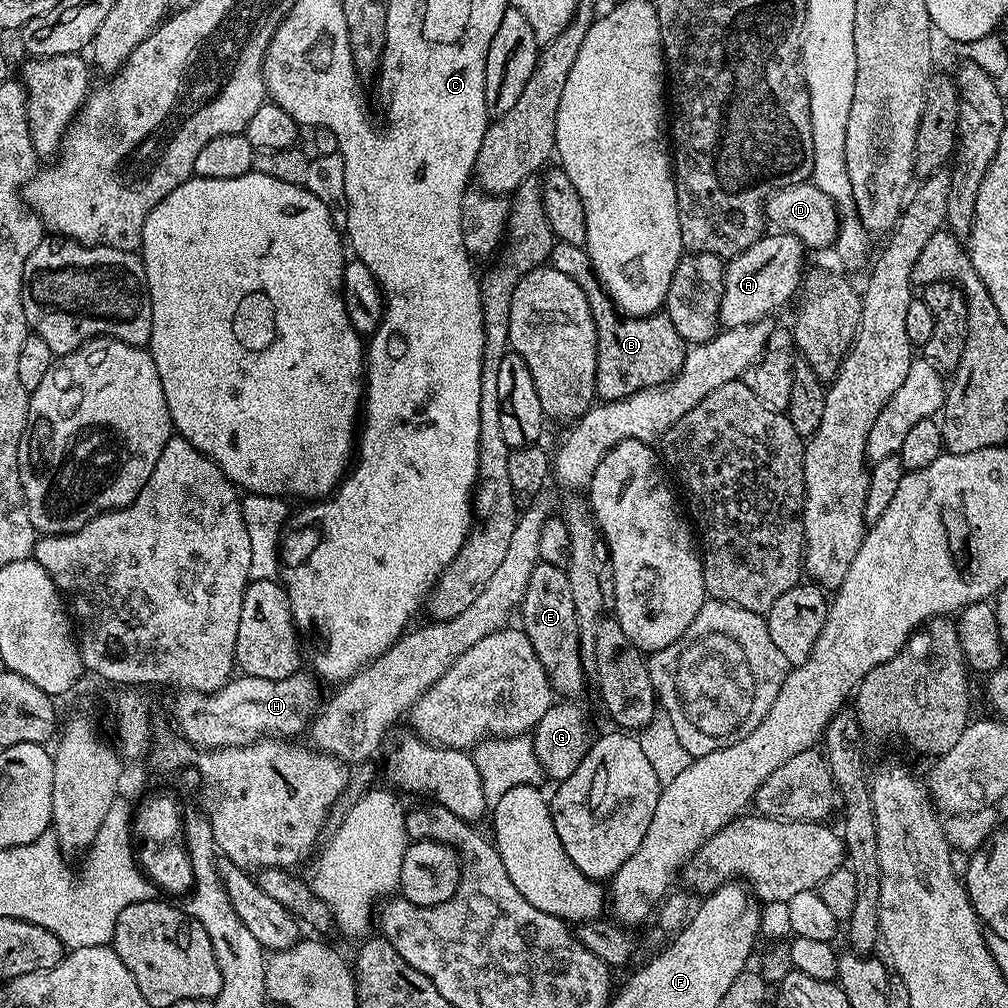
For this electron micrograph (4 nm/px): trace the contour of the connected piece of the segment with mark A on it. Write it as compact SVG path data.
M770 232L752 243L740 255L731 257L725 263L724 270L724 292L720 303L720 321L723 327L737 328L740 325L750 325L771 317L772 312L780 309L796 292L801 289L804 268L804 255L806 249L796 236L785 232Z

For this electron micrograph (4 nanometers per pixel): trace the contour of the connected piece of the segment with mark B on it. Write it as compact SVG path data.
M559 241L552 248L551 267L562 270L566 278L582 286L586 302L590 302L590 314L596 327L598 346L598 370L596 371L596 394L601 401L621 400L635 392L667 384L678 374L684 361L686 341L674 330L674 322L663 311L650 316L621 314L613 304L604 285L596 277L587 251L570 242Z

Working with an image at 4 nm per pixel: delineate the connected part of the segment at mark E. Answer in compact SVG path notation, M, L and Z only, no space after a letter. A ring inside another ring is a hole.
M540 562L530 574L530 582L524 591L524 600L518 609L518 616L524 619L522 630L538 654L538 662L552 683L553 693L564 698L576 698L584 688L584 664L580 655L580 635L574 610L574 598L570 594L568 573L559 563Z

